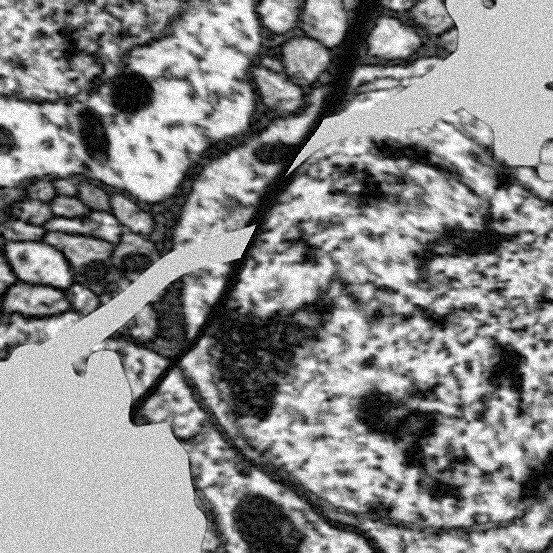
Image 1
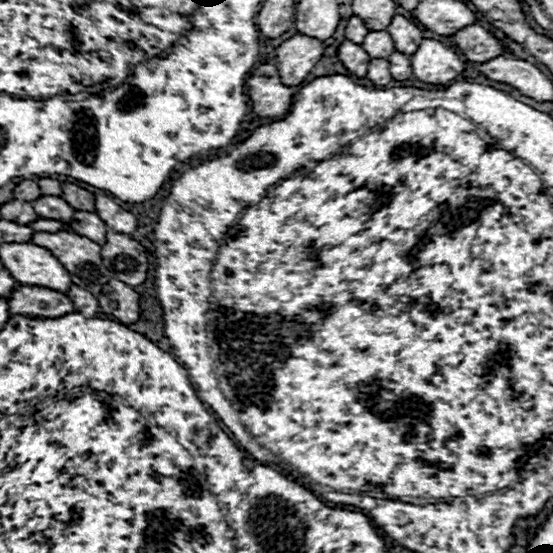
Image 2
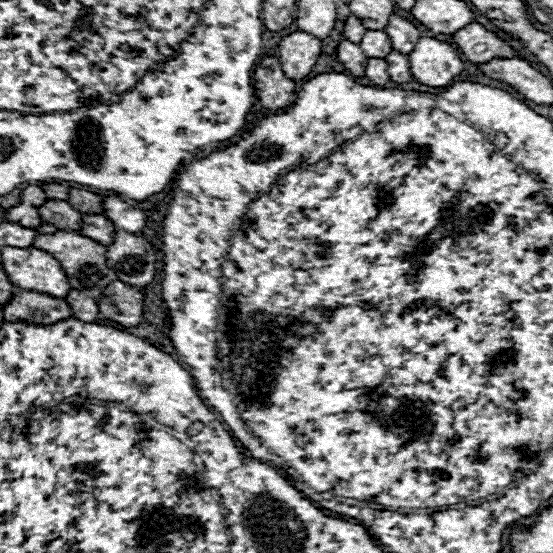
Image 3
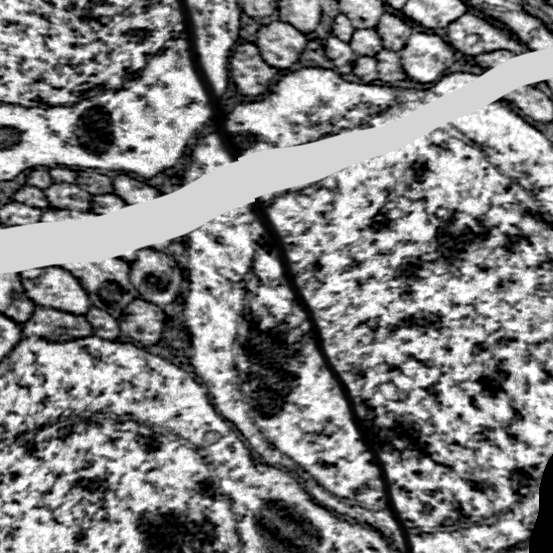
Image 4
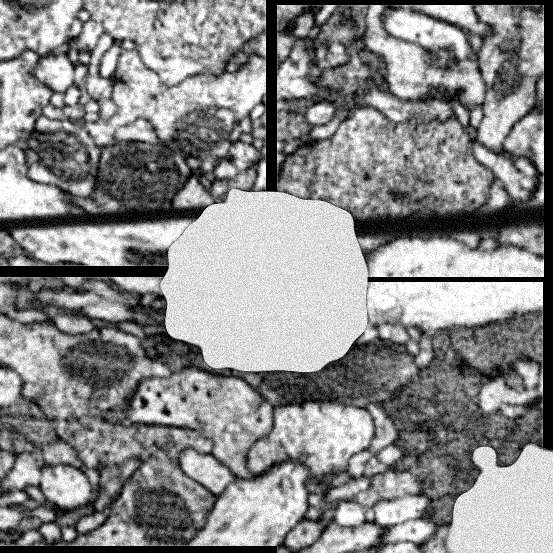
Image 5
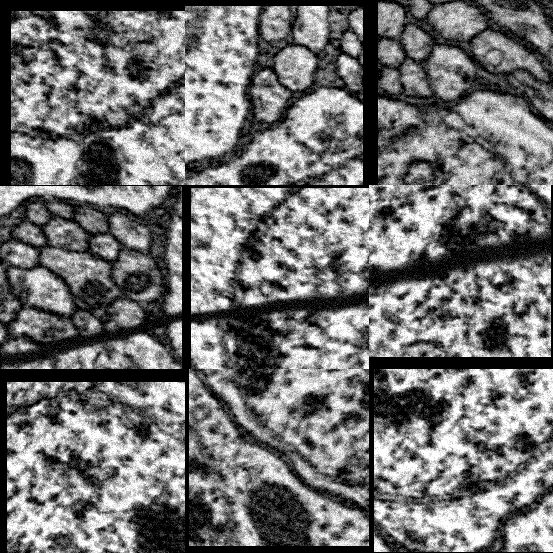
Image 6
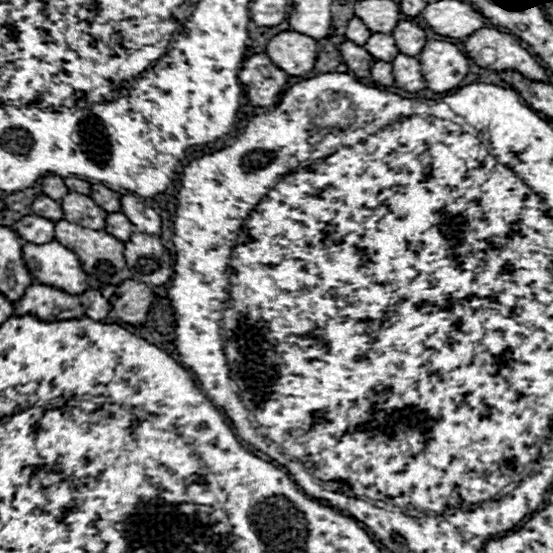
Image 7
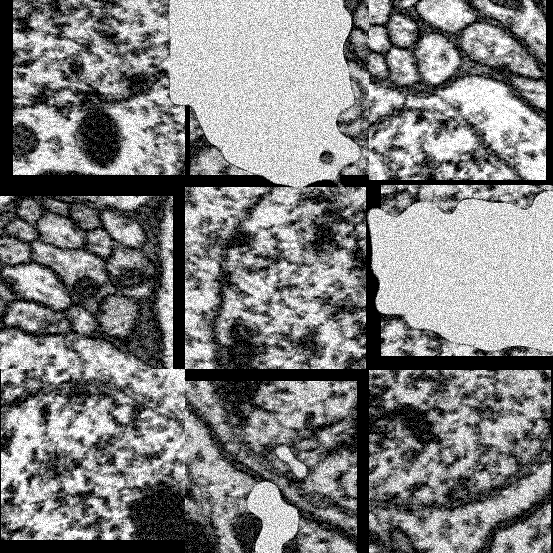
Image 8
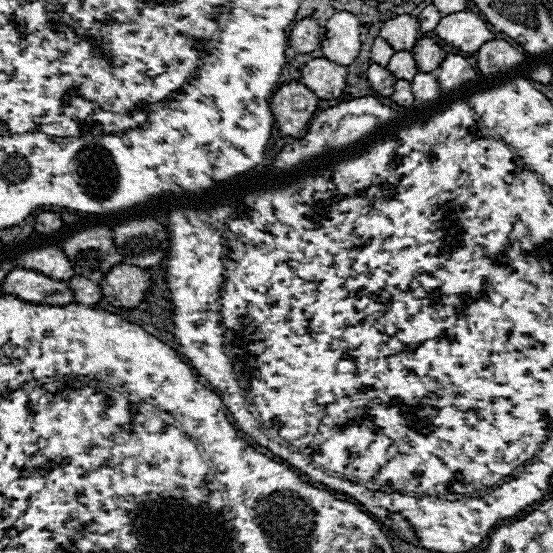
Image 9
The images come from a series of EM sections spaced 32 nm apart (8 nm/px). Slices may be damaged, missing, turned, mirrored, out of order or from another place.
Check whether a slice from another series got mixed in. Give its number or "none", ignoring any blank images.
5

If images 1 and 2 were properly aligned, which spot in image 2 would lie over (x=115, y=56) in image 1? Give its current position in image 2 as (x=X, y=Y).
(x=120, y=63)

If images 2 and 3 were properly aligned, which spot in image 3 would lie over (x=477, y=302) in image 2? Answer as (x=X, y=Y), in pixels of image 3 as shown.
(x=483, y=303)

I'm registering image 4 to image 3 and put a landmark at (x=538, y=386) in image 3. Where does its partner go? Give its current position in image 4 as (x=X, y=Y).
(x=532, y=408)

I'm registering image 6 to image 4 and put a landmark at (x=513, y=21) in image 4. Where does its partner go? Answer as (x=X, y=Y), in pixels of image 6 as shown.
(x=533, y=38)

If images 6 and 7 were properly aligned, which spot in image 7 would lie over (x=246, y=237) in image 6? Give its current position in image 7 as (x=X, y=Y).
(x=239, y=223)

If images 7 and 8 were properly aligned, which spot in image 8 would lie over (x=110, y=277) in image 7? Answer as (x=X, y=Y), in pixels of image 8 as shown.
(x=90, y=292)

